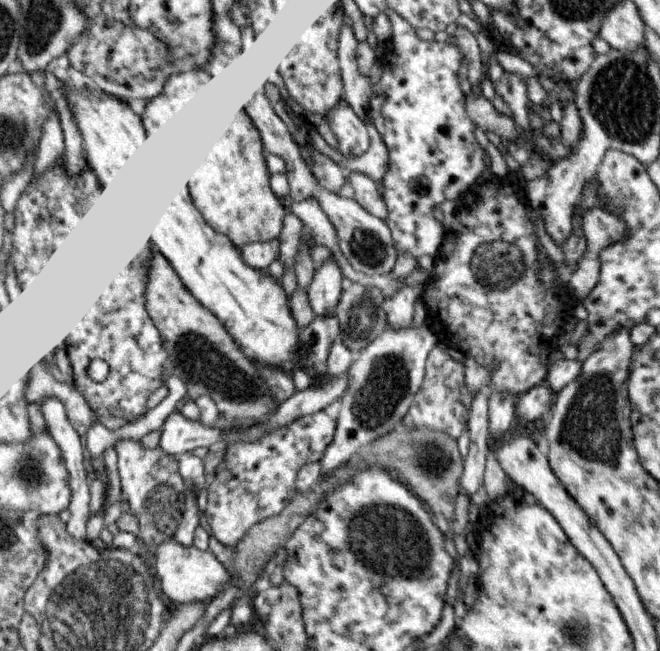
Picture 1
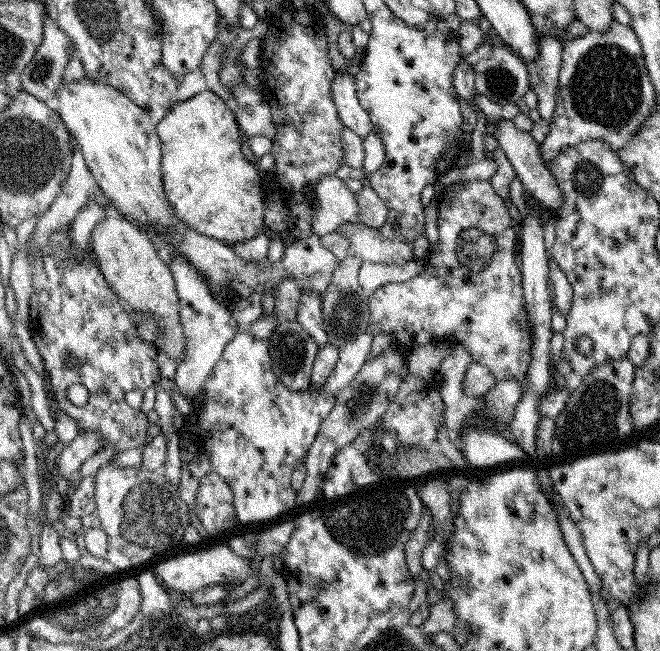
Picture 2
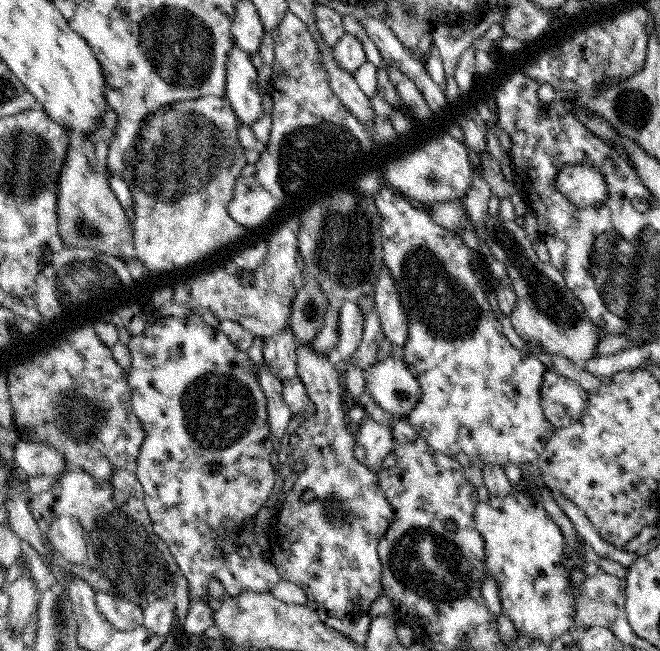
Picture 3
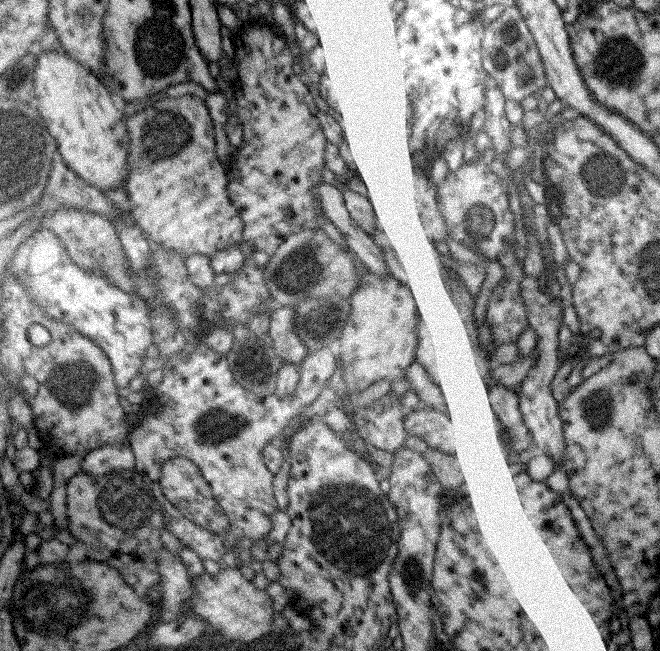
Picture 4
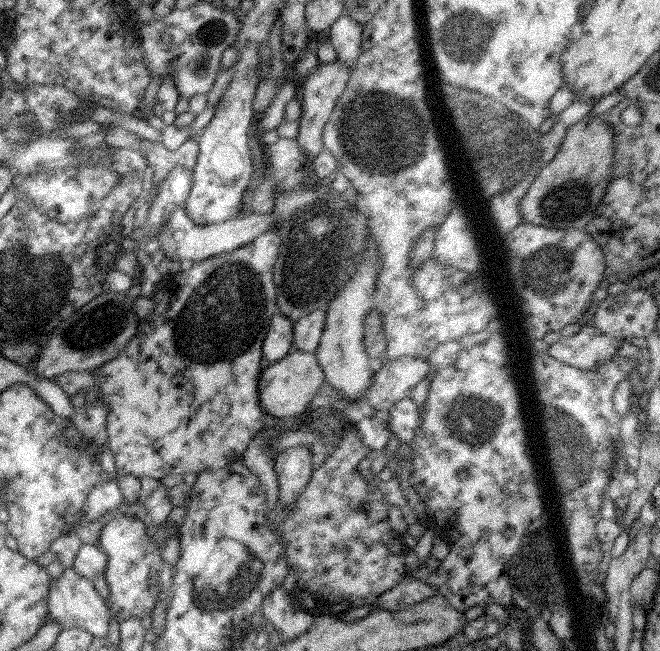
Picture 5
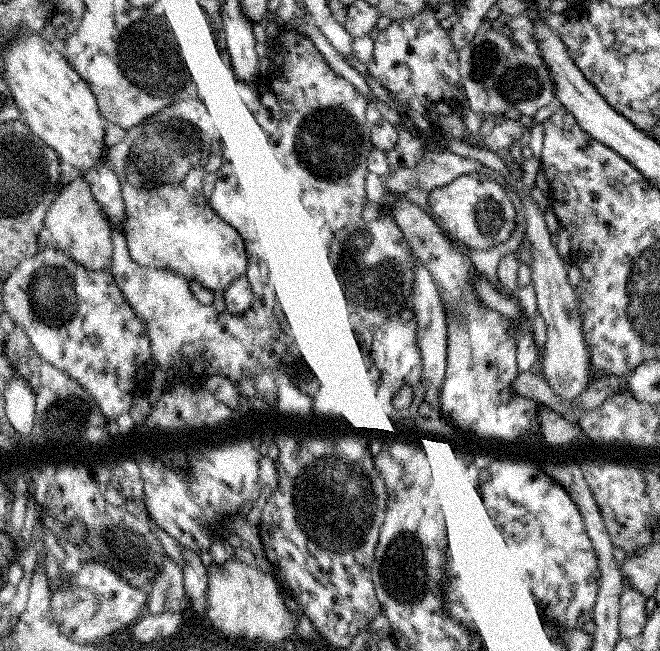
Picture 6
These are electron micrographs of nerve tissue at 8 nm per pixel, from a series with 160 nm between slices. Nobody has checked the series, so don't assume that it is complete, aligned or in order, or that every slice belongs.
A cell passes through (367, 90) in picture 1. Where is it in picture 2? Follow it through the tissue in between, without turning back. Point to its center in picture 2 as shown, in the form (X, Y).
(352, 115)

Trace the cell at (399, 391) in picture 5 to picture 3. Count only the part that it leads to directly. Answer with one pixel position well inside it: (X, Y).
(279, 353)

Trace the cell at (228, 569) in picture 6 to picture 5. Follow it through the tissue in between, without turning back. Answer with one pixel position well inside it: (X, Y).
(330, 647)

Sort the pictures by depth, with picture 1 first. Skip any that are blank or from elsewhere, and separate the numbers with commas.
1, 2, 4, 6, 3, 5

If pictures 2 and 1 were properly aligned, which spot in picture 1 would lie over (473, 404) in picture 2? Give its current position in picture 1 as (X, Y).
(477, 397)

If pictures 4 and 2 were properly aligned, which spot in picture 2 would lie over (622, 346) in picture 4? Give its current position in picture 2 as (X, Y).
(609, 371)

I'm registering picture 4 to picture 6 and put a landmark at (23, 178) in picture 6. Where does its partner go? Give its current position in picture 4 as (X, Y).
(17, 162)

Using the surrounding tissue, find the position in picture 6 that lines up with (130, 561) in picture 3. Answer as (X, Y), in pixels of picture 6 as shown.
(123, 551)

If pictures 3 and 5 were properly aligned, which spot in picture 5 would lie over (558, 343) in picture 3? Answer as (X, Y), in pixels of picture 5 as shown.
(102, 355)

